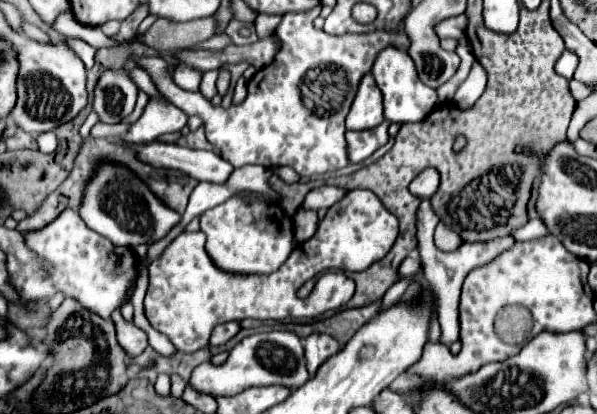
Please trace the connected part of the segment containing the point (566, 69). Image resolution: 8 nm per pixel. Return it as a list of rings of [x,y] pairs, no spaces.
[[[564,52],[562,56],[560,56],[560,60],[556,62],[556,72],[560,74],[560,76],[564,76],[566,80],[572,80],[572,74],[574,74],[574,70],[576,70],[576,54],[572,54],[572,52]]]

